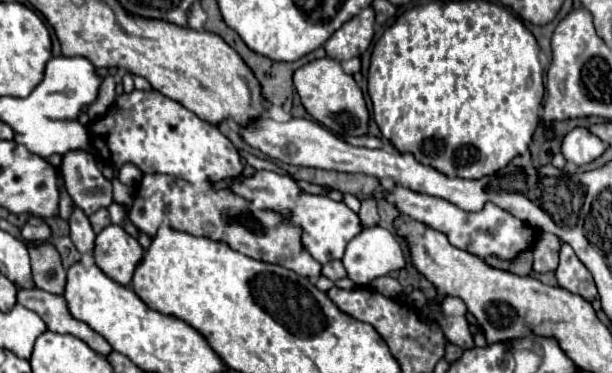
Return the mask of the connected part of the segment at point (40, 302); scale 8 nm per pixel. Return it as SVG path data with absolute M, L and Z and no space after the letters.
M31 288L31 290L19 290L17 302L21 306L37 312L51 332L73 334L73 336L81 338L89 348L93 348L95 352L99 352L103 356L113 352L113 348L109 346L109 342L103 336L99 336L85 322L79 322L69 314L63 296L55 296L55 294L49 294L45 290Z

